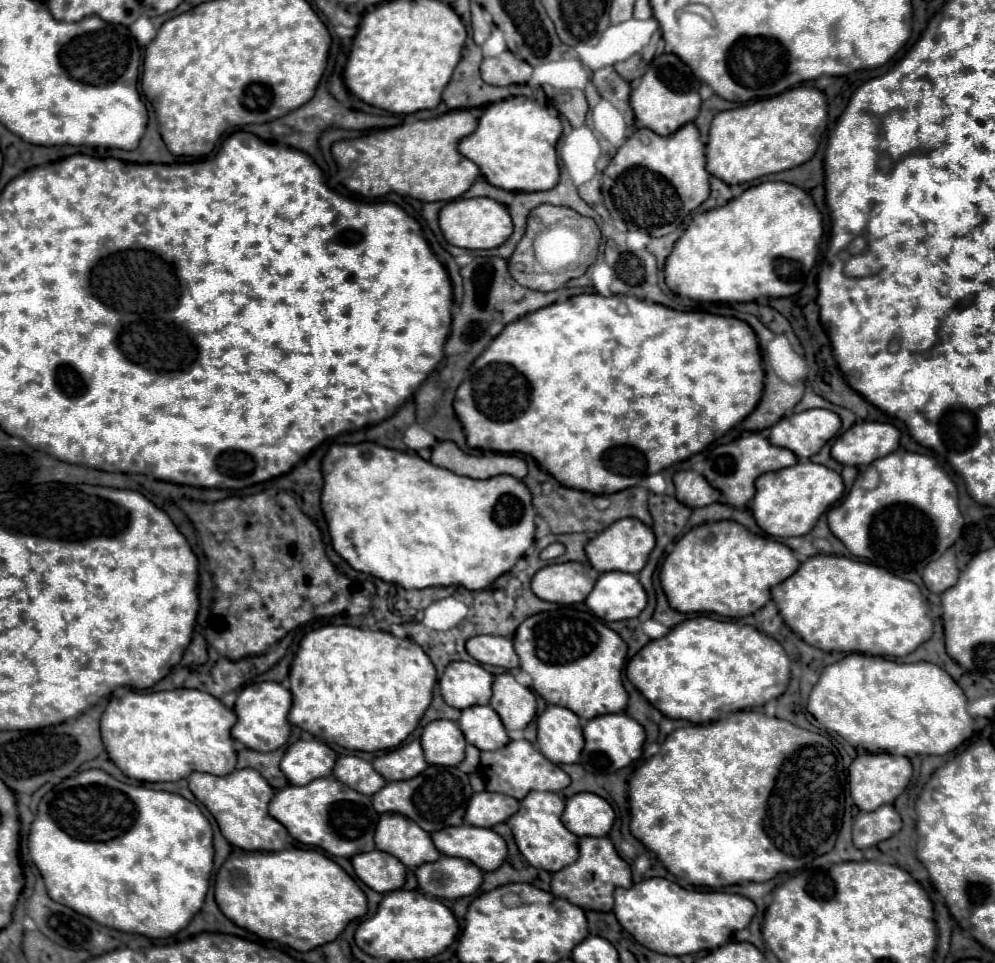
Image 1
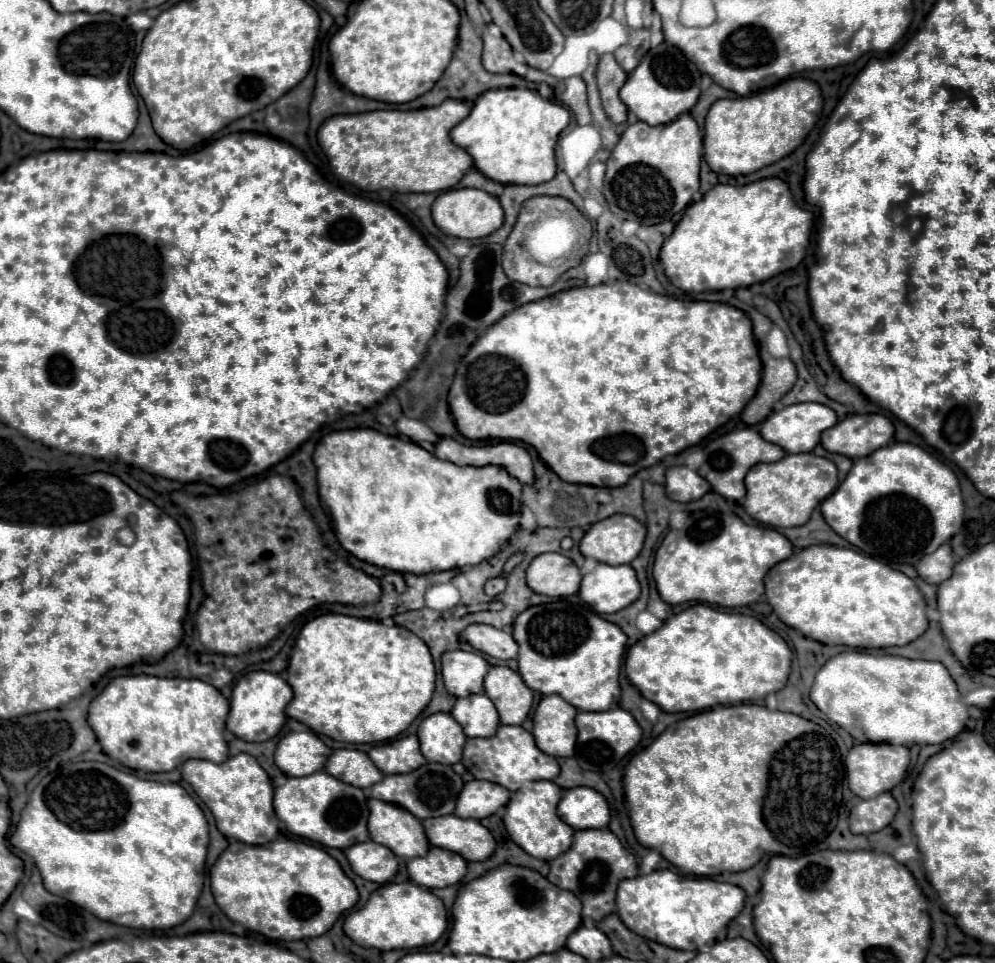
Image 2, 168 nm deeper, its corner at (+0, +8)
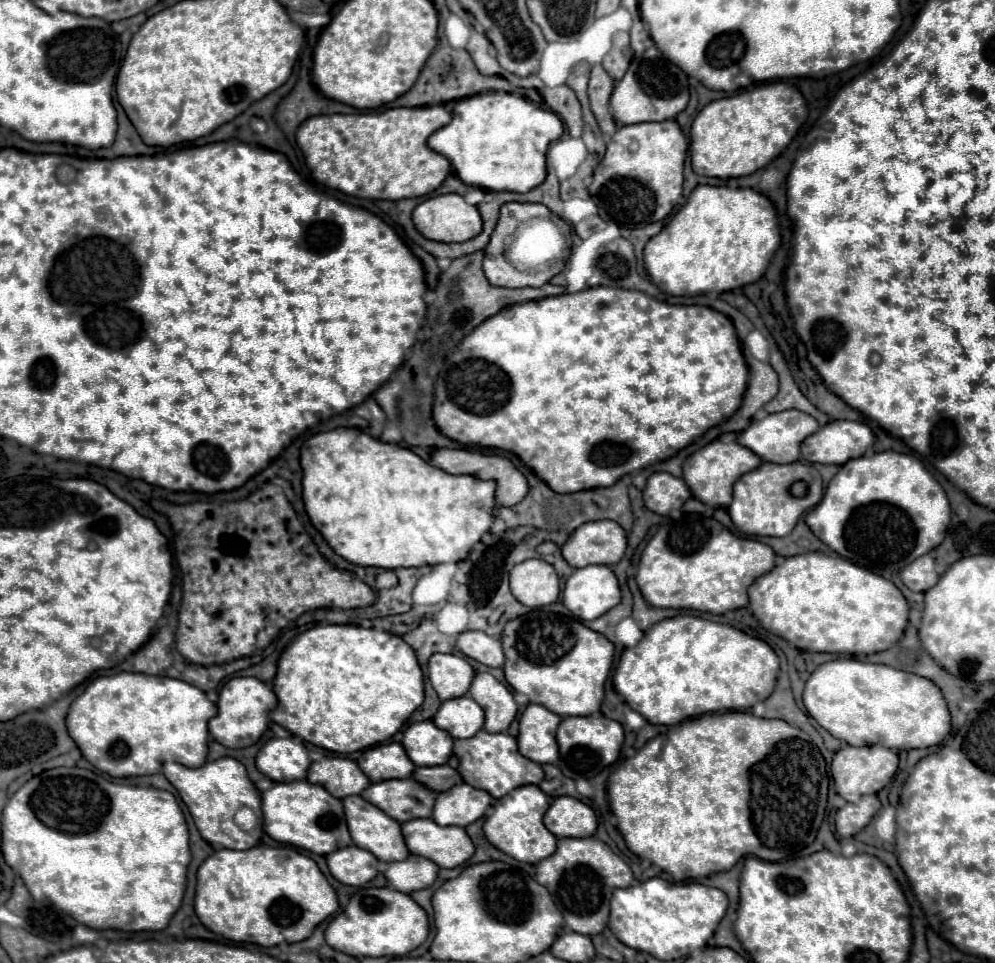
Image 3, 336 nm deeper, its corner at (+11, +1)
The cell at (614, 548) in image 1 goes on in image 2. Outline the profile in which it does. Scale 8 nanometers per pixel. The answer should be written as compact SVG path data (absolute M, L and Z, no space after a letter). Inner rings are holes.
M611 515L607 519L595 523L585 533L585 537L579 543L579 549L581 549L583 557L593 557L599 563L625 565L625 563L631 563L639 555L643 541L645 541L645 535L647 535L645 525L639 523L635 517L631 517L631 515Z

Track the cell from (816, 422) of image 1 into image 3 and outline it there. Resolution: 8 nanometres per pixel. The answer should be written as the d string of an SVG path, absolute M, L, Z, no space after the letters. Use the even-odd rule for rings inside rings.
M790 410L790 412L776 412L770 416L764 416L762 420L752 420L746 430L738 434L738 444L744 448L750 448L756 456L760 456L762 462L776 462L776 464L790 464L800 458L800 444L806 440L806 436L814 434L818 430L818 422L812 416L806 416L804 412Z

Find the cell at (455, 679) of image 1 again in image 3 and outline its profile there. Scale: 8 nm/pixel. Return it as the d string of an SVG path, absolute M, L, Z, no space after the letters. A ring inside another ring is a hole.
M432 654L428 662L428 678L440 700L464 696L472 684L474 668L454 654Z

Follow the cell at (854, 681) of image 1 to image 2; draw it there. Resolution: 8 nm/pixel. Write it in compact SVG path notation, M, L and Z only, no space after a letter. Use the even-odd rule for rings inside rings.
M843 651L831 657L815 675L811 687L811 701L833 723L851 735L851 727L859 727L869 743L891 745L939 745L957 737L969 719L969 709L957 691L957 683L939 661L913 661L893 655L871 655L863 651Z

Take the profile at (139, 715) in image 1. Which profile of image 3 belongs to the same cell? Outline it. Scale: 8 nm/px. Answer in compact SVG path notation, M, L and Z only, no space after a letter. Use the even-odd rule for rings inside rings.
M120 672L94 678L72 702L66 726L82 756L98 770L124 778L132 774L156 774L164 762L198 768L208 754L208 720L216 714L206 694L176 678Z

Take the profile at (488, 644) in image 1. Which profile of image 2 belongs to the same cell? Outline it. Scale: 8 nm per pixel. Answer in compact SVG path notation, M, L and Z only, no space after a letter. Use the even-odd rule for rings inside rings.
M469 625L461 637L477 651L487 653L495 659L515 659L519 645L515 643L513 635L503 631L503 629L495 629L491 625Z

